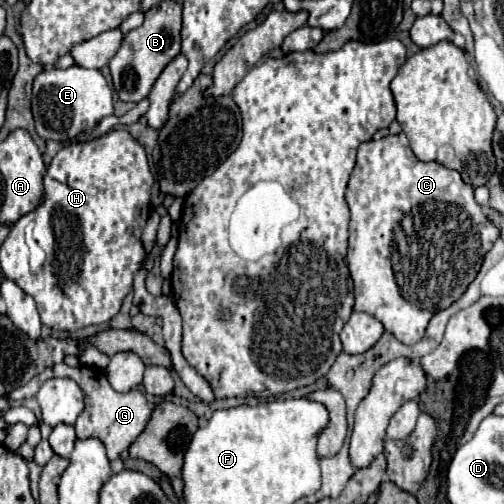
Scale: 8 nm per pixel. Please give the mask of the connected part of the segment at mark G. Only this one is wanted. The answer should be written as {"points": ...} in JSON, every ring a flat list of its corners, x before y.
{"points":[[54,364,52,368,44,370,42,374,38,374,36,378,32,378,28,384,12,390,10,394,6,394,6,398,12,398,12,400,28,400,32,396,36,396,36,392,40,390,42,382,48,380,48,378,54,378,54,376,66,376,66,378,72,378,84,392,84,410,80,412,74,428,76,428,76,436,78,438,88,438,88,436,96,436,104,442,106,446,106,452,108,452,108,458,114,460,118,458,124,450,128,450,128,446,132,444,132,440,144,430,148,418,150,418,150,412,152,408,148,406,144,394,140,390,130,390,126,394,120,394,116,392,102,370,96,370,96,368,90,368,90,366,80,366,80,368,70,368,66,364]]}

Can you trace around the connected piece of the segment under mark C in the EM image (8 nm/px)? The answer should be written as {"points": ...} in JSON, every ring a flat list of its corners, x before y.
{"points":[[404,134,370,140,358,148,346,202,350,208,350,246,346,258,354,282,354,310,378,318,384,330,394,334,402,344,422,340,430,318,466,292,480,270,484,254,500,236,500,230,476,204,474,188,456,170,448,170,438,162,420,162]]}

